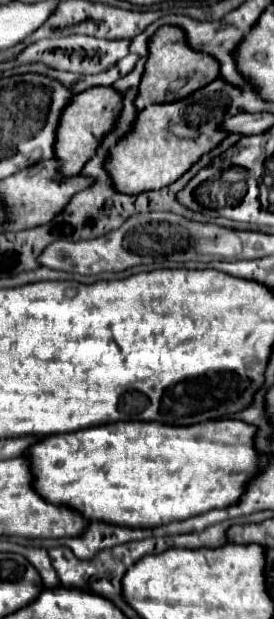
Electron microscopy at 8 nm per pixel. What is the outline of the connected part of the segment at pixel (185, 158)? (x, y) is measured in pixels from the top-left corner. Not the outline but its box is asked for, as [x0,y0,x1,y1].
[105,79,239,195]

